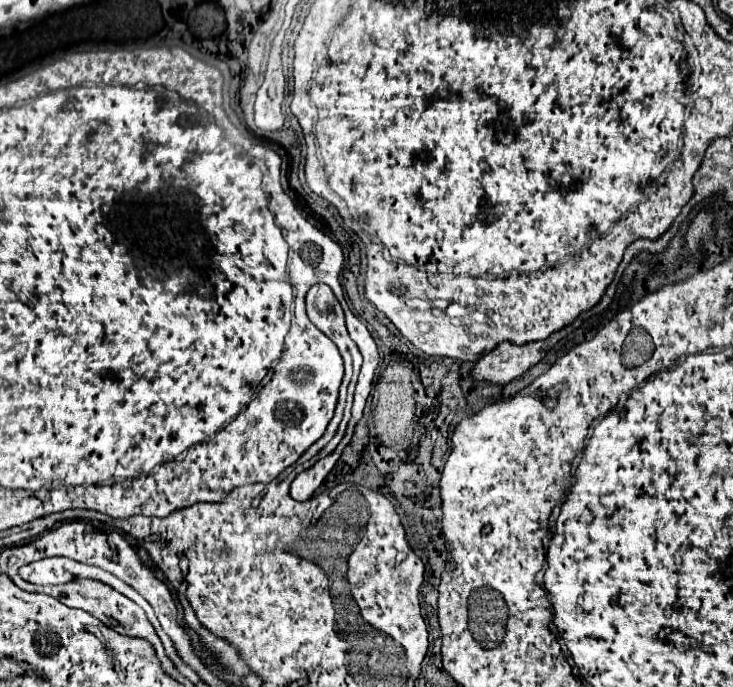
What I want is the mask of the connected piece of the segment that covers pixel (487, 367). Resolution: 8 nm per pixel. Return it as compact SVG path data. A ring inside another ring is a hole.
M501 342L485 358L481 358L471 370L473 380L487 380L495 384L505 384L519 378L531 366L535 366L545 356L545 342L529 342L525 346L513 346L511 342Z

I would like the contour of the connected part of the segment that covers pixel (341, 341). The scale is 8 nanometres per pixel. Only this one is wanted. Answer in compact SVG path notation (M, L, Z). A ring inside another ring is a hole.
M311 286L311 290L307 292L307 316L321 332L325 332L337 344L341 356L345 358L347 380L351 380L351 354L359 354L359 348L347 332L343 308L329 286Z

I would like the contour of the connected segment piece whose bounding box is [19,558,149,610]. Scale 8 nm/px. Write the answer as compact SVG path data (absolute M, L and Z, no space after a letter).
M43 558L43 560L31 562L29 566L23 566L19 570L19 576L33 584L65 584L71 578L93 578L93 580L113 586L123 596L137 602L143 610L145 610L145 604L149 604L137 590L133 590L129 584L125 584L115 574L109 574L103 568L89 566L77 560L71 560L71 558Z

